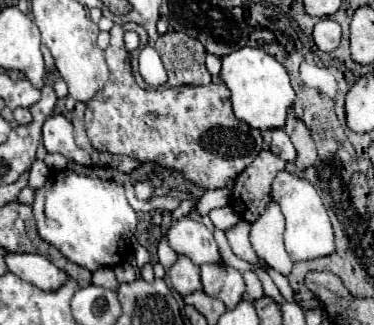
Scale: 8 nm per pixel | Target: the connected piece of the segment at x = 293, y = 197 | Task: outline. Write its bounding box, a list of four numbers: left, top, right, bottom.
[271,171,335,261]

